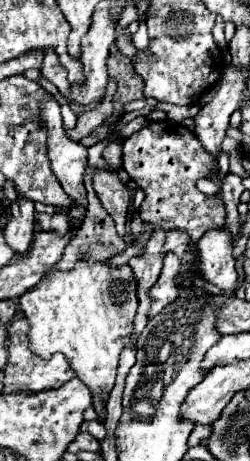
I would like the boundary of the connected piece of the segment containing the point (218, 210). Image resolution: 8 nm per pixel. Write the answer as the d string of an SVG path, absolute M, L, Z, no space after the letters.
M170 120L150 122L144 130L132 134L124 140L124 170L130 178L144 190L146 198L140 206L140 218L152 228L162 230L186 230L190 236L188 250L180 262L180 272L176 276L178 286L192 286L194 278L200 276L196 242L212 228L222 228L226 218L226 208L220 196L206 196L196 188L200 178L208 178L216 160L204 150L194 134L174 134L174 124Z

